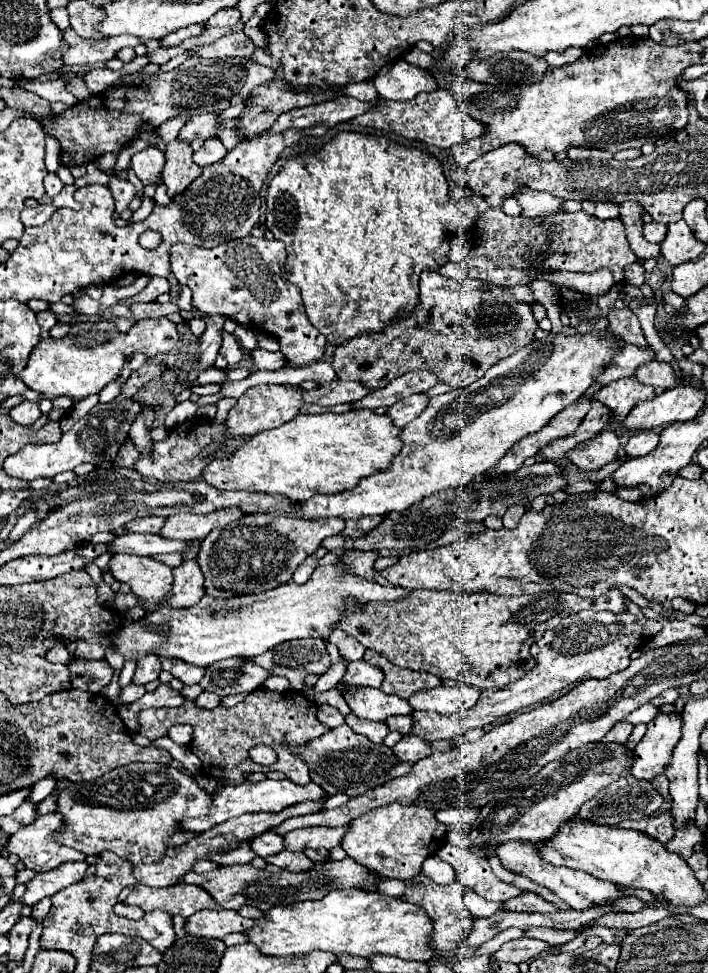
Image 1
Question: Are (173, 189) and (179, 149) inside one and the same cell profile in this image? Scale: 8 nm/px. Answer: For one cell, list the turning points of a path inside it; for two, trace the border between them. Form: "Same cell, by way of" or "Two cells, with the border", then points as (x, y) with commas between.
Same cell, by way of (171, 169)

